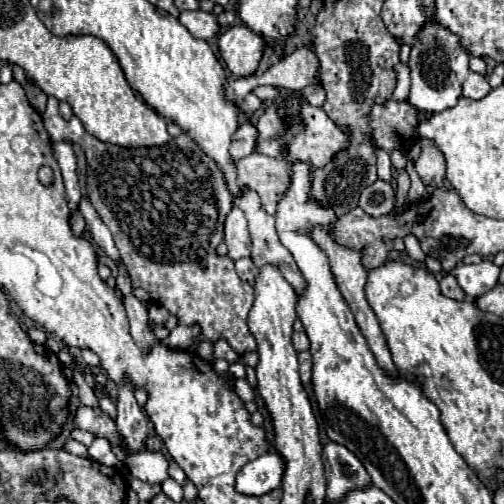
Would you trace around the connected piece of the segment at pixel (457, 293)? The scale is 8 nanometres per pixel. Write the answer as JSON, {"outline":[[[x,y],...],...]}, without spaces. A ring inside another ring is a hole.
{"outline":[[[444,273],[444,277],[440,279],[440,289],[442,289],[442,293],[444,293],[446,297],[456,299],[456,301],[462,301],[462,299],[466,297],[464,291],[460,289],[456,277],[452,277],[452,273]]]}

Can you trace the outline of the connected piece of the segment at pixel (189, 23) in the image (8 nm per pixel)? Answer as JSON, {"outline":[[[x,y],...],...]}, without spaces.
{"outline":[[[182,11],[178,19],[198,39],[212,39],[220,31],[218,17],[206,11]]]}

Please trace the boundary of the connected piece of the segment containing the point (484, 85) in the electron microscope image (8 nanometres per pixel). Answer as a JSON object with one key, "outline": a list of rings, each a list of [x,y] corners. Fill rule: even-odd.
{"outline":[[[470,73],[468,79],[462,83],[462,95],[470,97],[470,99],[482,99],[484,95],[490,93],[490,83],[486,81],[484,75],[478,73]]]}

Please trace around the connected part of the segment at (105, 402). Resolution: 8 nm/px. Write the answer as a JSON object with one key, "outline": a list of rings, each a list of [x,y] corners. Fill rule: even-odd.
{"outline":[[[95,391],[94,393],[98,399],[100,408],[103,411],[106,411],[106,413],[108,413],[110,417],[112,417],[112,419],[115,420],[117,417],[117,410],[116,410],[116,405],[114,404],[114,402],[109,397],[105,396],[102,393],[95,392]]]}

